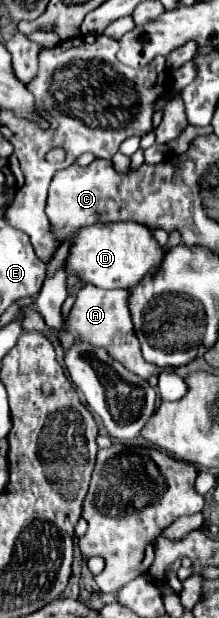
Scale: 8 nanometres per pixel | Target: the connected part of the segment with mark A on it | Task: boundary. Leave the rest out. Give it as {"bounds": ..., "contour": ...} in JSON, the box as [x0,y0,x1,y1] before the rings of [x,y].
{"bounds":[21,284,161,380],"contour":[[[85,284],[77,292],[77,298],[75,298],[63,330],[51,330],[45,324],[43,316],[30,307],[23,310],[21,324],[25,331],[43,332],[43,334],[57,336],[63,350],[69,350],[77,340],[87,342],[87,344],[97,346],[97,348],[103,348],[103,350],[107,350],[107,354],[111,358],[121,362],[127,370],[131,370],[133,374],[137,374],[143,380],[149,380],[151,376],[157,376],[161,372],[161,368],[155,366],[155,364],[145,362],[143,356],[141,356],[141,346],[139,346],[137,336],[135,336],[133,322],[131,322],[131,312],[129,312],[129,304],[127,304],[129,296],[131,296],[129,290],[103,290],[103,288]]]}

